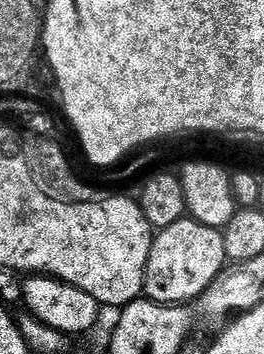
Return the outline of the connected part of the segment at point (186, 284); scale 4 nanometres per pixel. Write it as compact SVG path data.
M193 218L160 228L151 241L147 263L146 295L156 304L183 305L198 299L228 267L227 251L220 229L210 228Z

